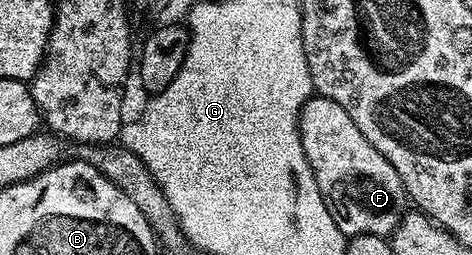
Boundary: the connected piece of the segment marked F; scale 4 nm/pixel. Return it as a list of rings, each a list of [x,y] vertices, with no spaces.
[[[316,94],[310,96],[297,121],[303,142],[303,154],[307,154],[307,162],[315,174],[315,182],[323,194],[325,205],[335,218],[335,226],[339,226],[346,238],[359,234],[392,237],[407,211],[405,183],[401,181],[399,174],[395,174],[395,166],[391,166],[391,162],[387,162],[387,158],[383,158],[383,154],[379,154],[379,150],[375,150],[375,146],[371,146],[367,138],[363,138],[359,126],[351,122],[351,114],[347,114],[347,110],[339,106],[339,102],[331,102],[331,98]]]

